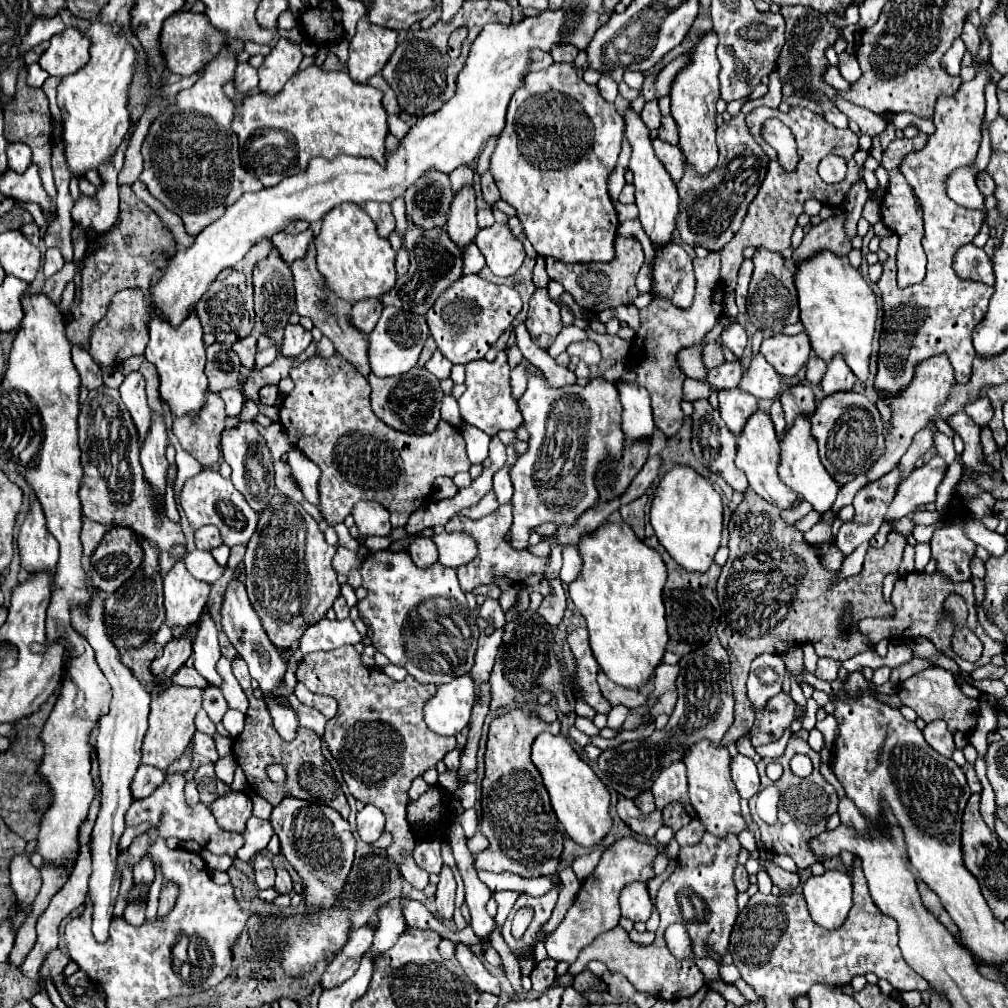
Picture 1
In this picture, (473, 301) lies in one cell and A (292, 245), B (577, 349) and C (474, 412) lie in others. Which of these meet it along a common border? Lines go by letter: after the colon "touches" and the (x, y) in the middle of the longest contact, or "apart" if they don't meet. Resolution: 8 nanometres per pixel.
A: apart
B: apart
C: touches (474, 359)

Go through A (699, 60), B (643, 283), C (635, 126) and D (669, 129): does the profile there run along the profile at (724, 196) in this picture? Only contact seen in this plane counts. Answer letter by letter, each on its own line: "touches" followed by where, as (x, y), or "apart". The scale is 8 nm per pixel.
A: touches (717, 158)
B: apart
C: touches (678, 205)
D: apart

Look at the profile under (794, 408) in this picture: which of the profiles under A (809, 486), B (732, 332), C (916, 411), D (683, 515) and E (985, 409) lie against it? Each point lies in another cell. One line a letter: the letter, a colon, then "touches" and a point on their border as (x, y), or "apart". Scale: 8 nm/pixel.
A: touches (794, 419)
B: apart
C: apart
D: apart
E: apart

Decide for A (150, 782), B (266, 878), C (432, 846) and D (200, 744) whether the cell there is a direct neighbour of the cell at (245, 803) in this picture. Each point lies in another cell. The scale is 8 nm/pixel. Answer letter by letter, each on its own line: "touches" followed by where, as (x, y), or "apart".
A: apart
B: apart
C: apart
D: apart

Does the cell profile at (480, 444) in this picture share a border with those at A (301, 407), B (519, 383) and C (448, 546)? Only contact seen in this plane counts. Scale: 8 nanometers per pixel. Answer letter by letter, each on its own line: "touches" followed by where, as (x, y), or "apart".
A: touches (464, 446)
B: apart
C: apart

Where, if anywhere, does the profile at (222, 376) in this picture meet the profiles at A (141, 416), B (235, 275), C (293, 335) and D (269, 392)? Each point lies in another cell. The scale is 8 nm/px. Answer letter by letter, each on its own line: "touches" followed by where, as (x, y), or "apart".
A: apart
B: touches (223, 342)
C: apart
D: apart

